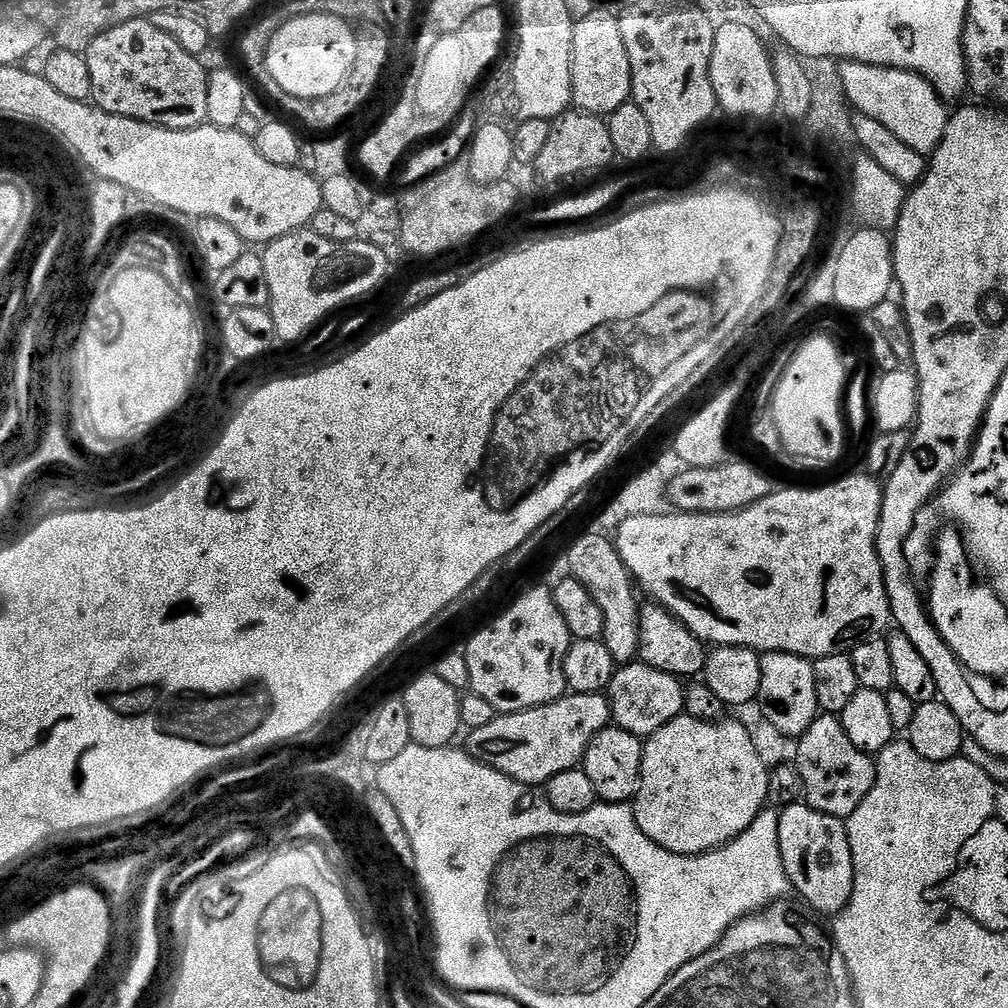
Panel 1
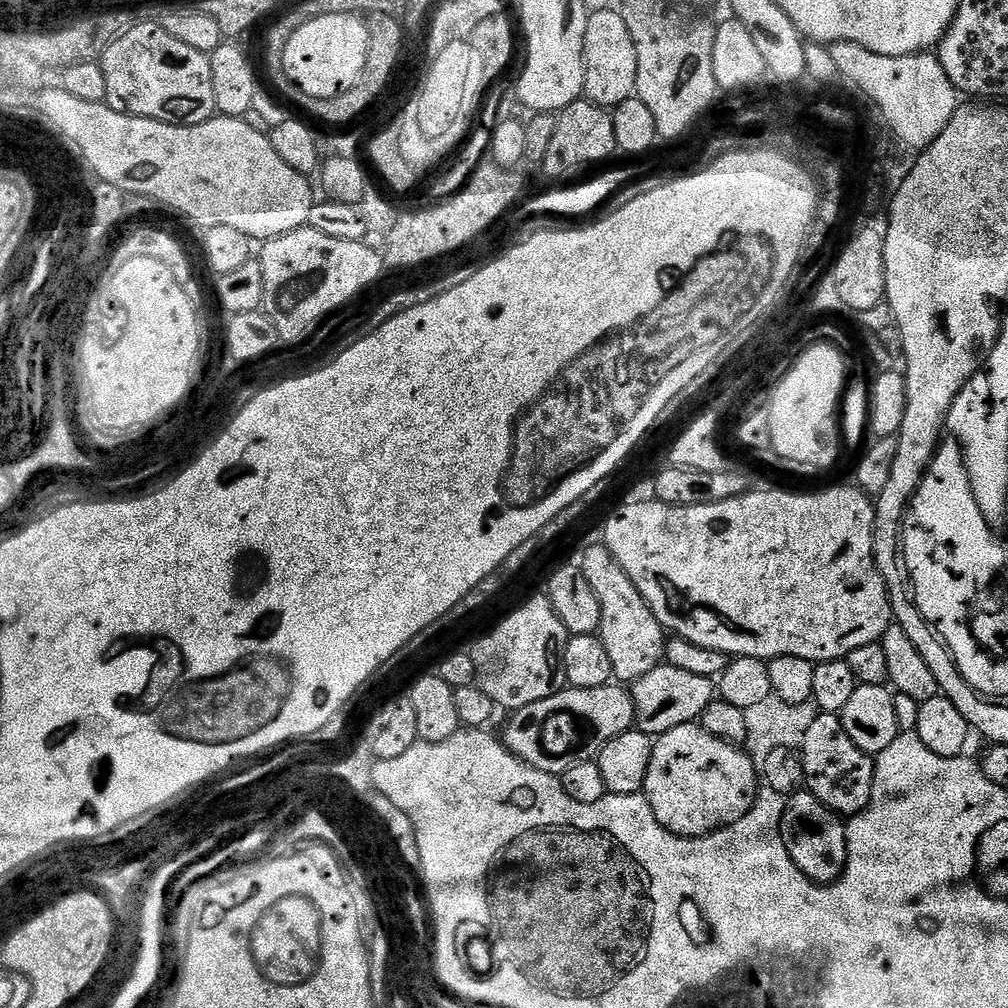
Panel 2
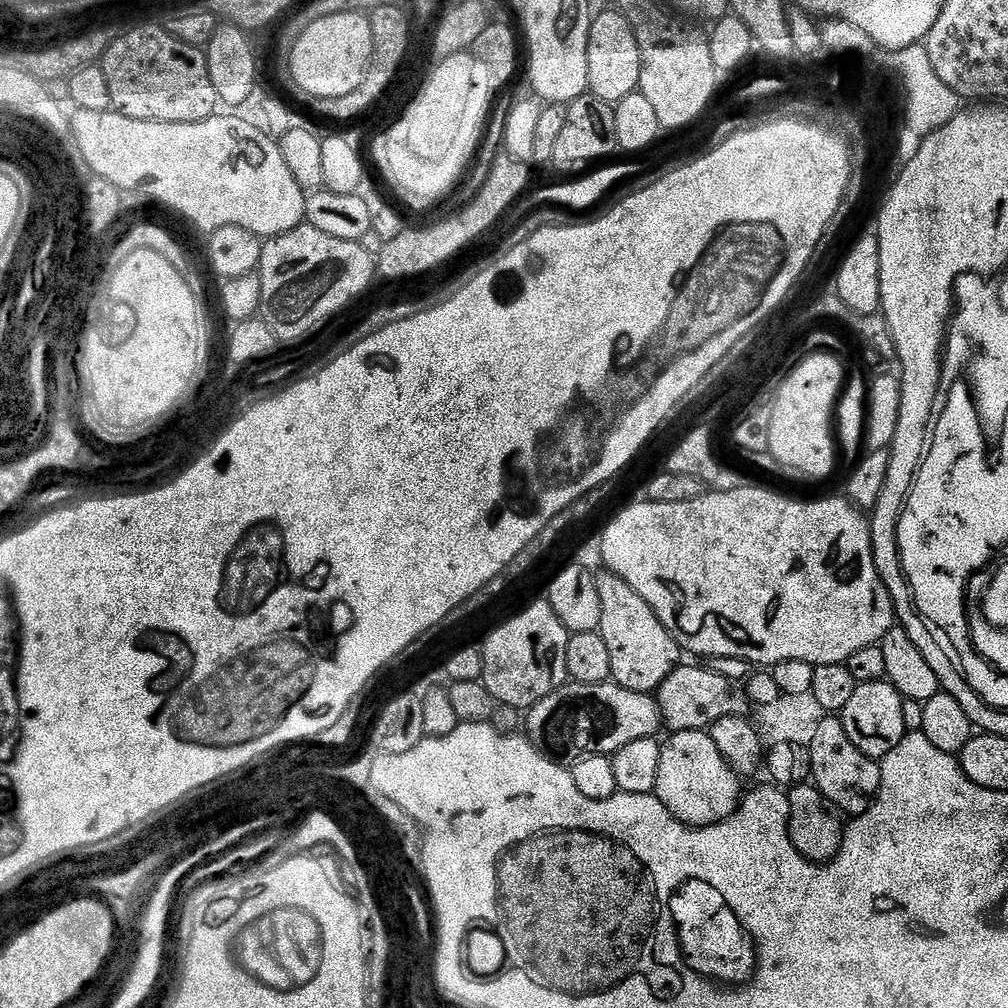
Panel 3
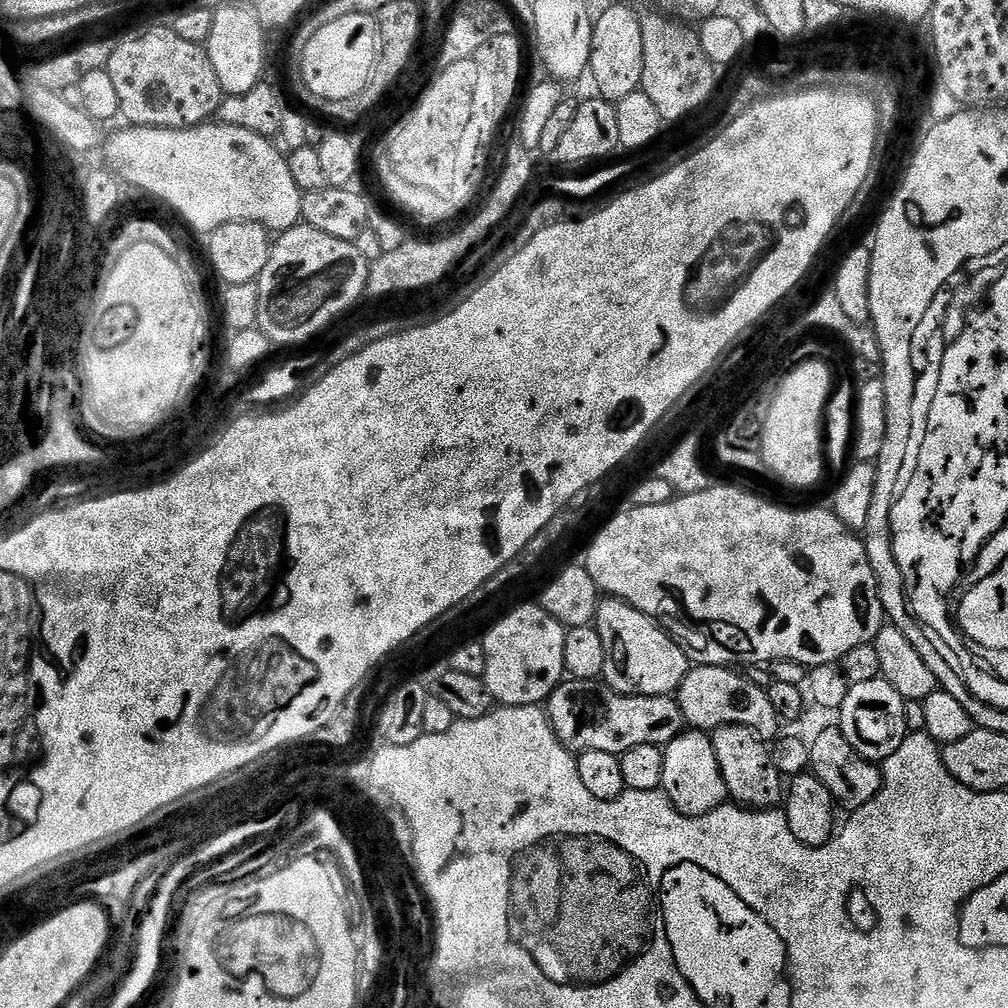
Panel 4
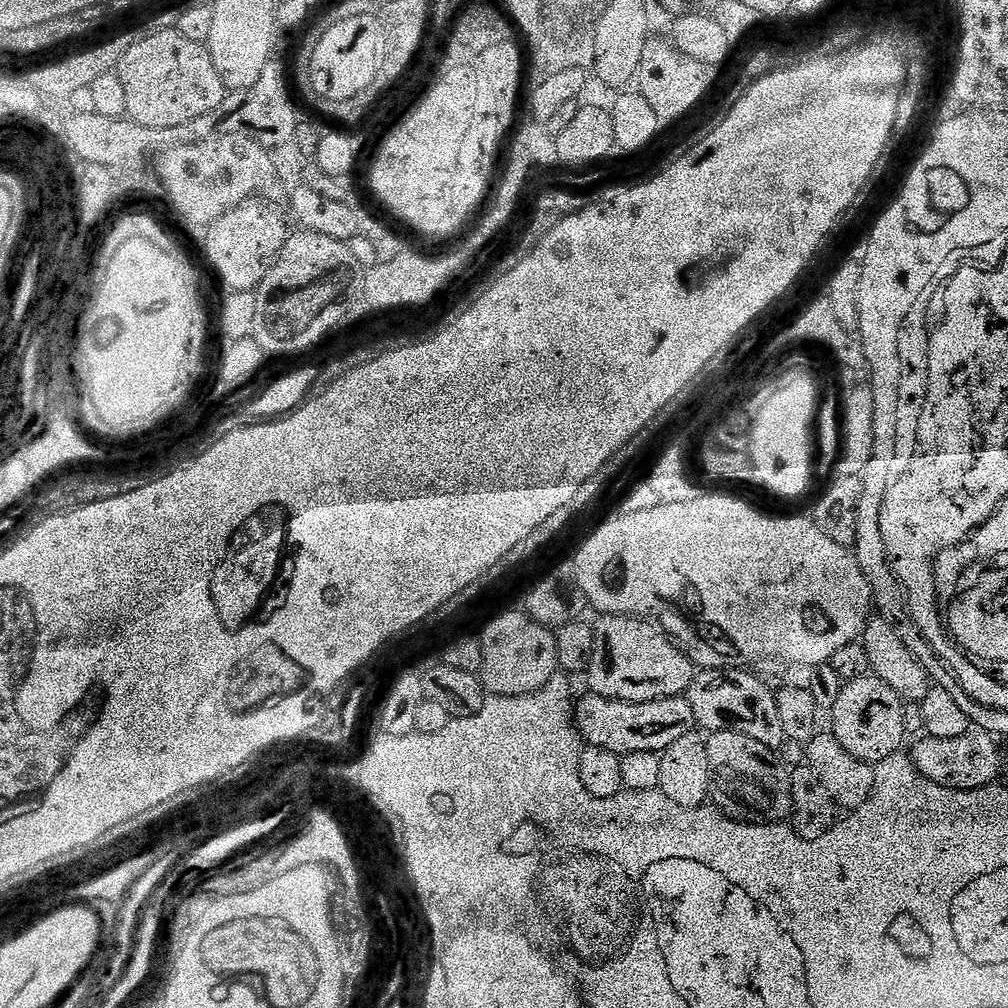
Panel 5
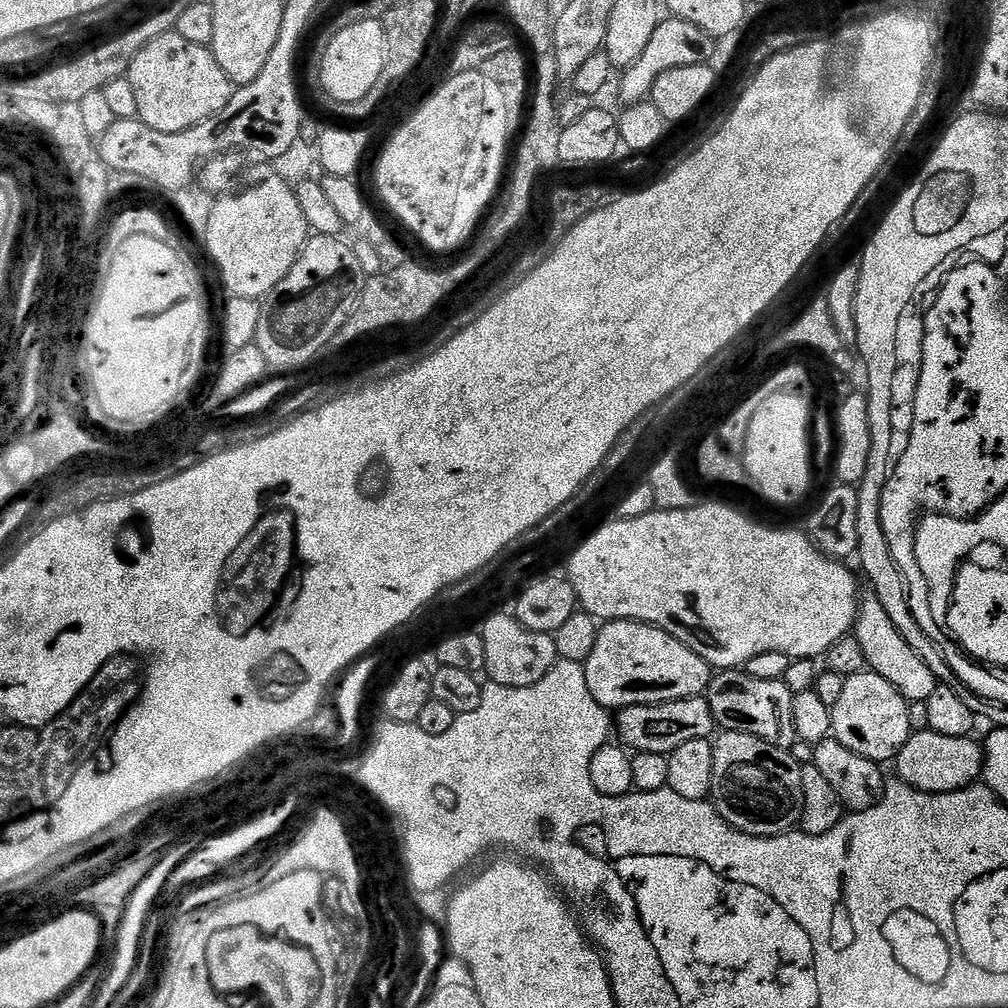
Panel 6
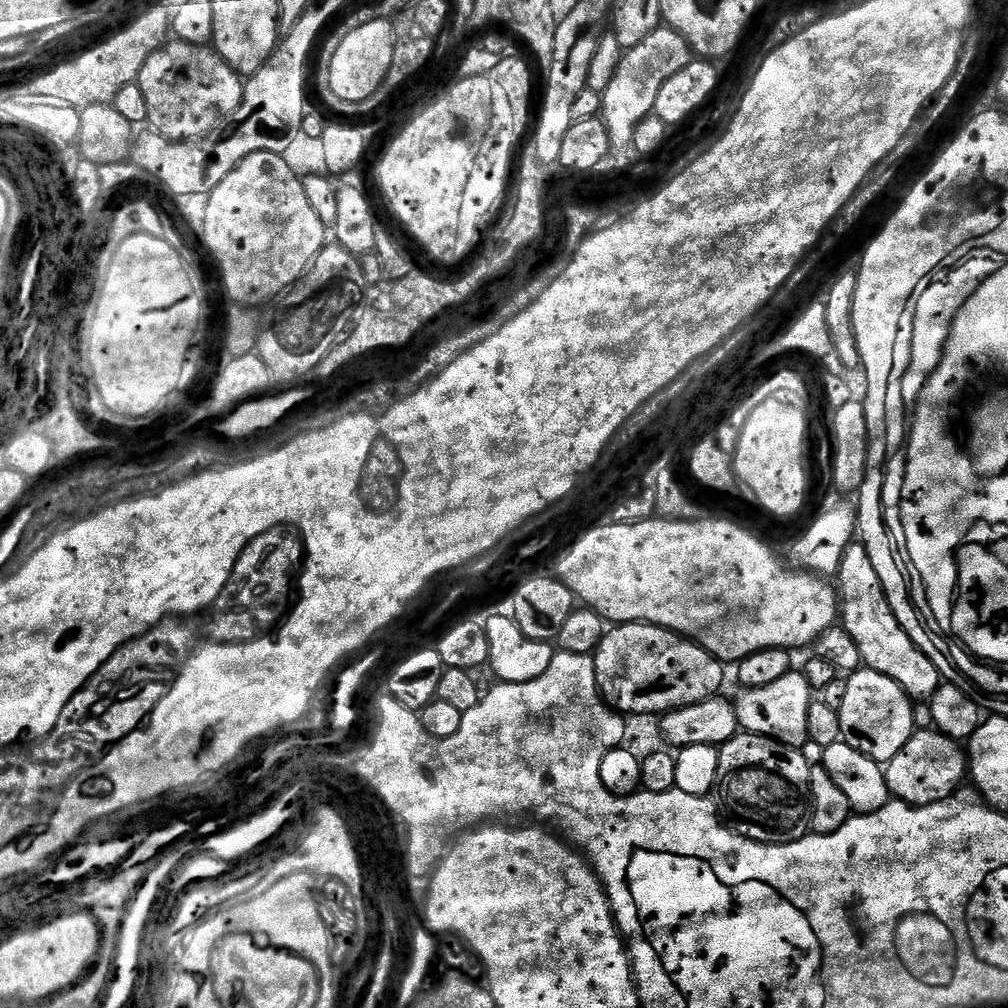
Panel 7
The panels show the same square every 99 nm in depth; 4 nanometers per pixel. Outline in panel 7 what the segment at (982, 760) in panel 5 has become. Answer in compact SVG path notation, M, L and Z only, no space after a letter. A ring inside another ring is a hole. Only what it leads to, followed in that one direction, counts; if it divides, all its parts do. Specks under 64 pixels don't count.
M917 730L910 742L906 742L906 746L902 746L902 750L898 750L898 754L888 761L884 777L889 793L895 799L921 808L957 795L959 788L956 787L966 780L969 768L965 749L957 741L935 730Z

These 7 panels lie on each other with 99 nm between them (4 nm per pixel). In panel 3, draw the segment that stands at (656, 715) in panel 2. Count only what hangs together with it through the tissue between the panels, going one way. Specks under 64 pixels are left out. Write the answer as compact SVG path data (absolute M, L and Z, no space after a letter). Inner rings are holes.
M681 663L654 693L663 727L672 732L698 732L711 729L712 724L718 722L718 718L733 715L737 711L736 696L732 693L732 689L734 689L733 685L726 677L712 671L708 666L699 668L696 664Z

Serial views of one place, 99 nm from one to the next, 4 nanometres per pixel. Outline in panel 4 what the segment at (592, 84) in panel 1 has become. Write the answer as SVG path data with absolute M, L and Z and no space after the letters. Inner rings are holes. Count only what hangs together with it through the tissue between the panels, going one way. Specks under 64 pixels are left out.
M612 4L601 16L595 17L592 26L592 45L588 72L596 83L601 97L613 102L642 88L642 26L641 13L624 4Z

